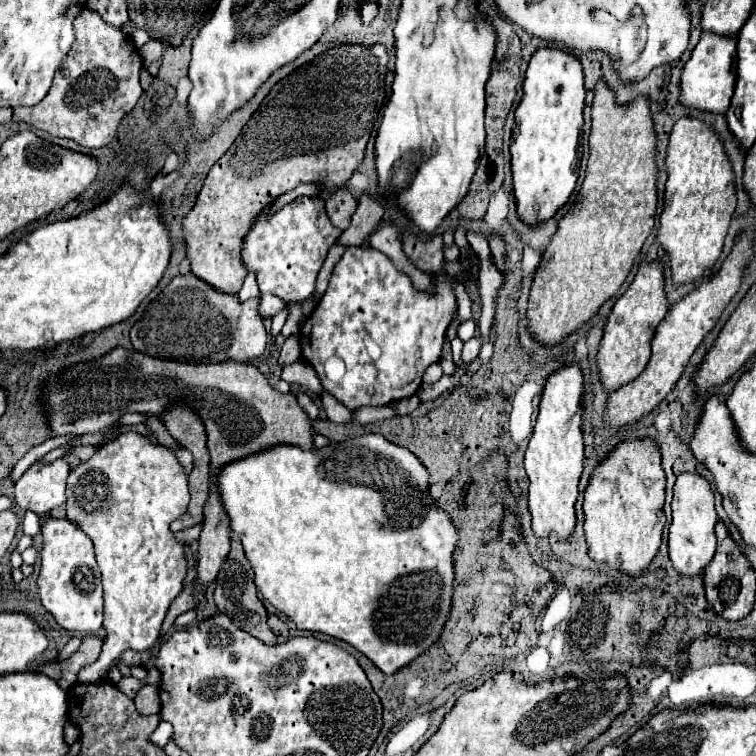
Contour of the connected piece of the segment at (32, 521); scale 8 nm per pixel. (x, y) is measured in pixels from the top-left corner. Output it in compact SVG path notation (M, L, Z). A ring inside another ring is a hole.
M25 512L23 522L21 522L21 528L23 528L23 534L25 536L39 534L39 516L33 514L33 512Z

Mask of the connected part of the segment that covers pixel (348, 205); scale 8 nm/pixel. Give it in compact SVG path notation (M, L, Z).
M341 188L339 192L335 192L335 196L325 202L325 208L331 224L339 230L347 230L351 224L351 216L357 208L357 200L349 194L347 188Z

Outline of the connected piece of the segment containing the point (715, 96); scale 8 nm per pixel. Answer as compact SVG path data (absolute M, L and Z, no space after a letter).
M715 34L701 36L681 72L681 106L713 114L723 114L727 110L727 104L731 102L731 88L735 86L735 42L735 38L723 38Z

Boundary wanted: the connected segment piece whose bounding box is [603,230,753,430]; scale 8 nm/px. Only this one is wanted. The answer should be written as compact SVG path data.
M747 230L745 234L741 234L741 240L737 240L729 258L725 258L721 270L711 280L705 280L701 284L701 288L695 288L681 302L671 306L671 310L667 312L663 322L657 326L657 332L651 342L651 358L649 358L645 370L641 372L641 376L635 382L615 390L609 396L609 400L605 404L605 412L603 412L605 430L613 430L613 428L619 430L625 424L639 422L673 390L673 386L679 380L679 376L683 374L683 368L689 362L691 354L697 350L701 340L715 326L715 322L719 320L725 306L739 290L743 268L751 260L751 256L753 256L753 232Z

